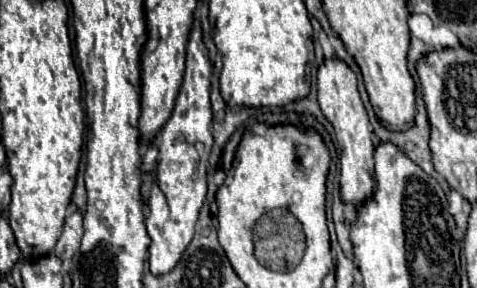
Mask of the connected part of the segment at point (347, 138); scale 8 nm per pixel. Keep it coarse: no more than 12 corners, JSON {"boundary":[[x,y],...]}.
{"boundary":[[318,67],[318,103],[334,125],[342,199],[374,191],[374,143],[356,73]]}

